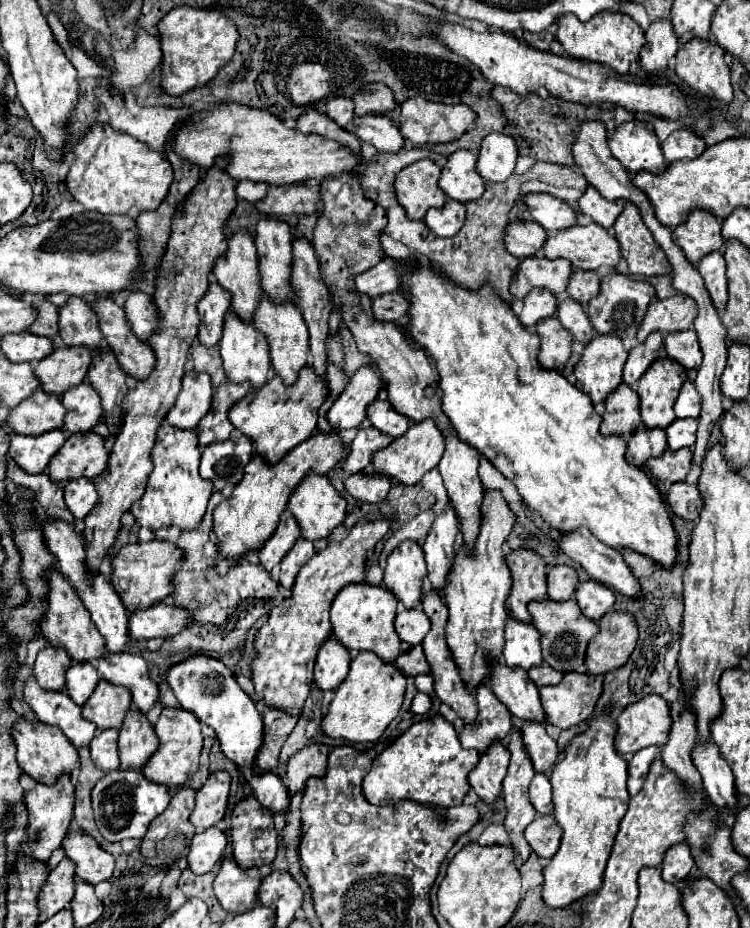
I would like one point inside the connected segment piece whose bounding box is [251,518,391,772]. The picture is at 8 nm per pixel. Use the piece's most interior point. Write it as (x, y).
(286, 647)

